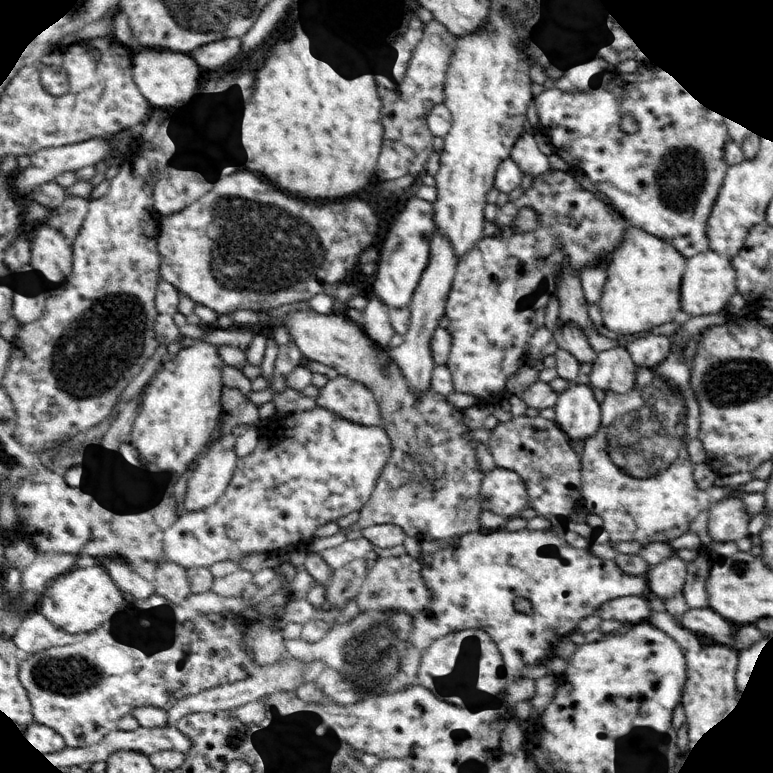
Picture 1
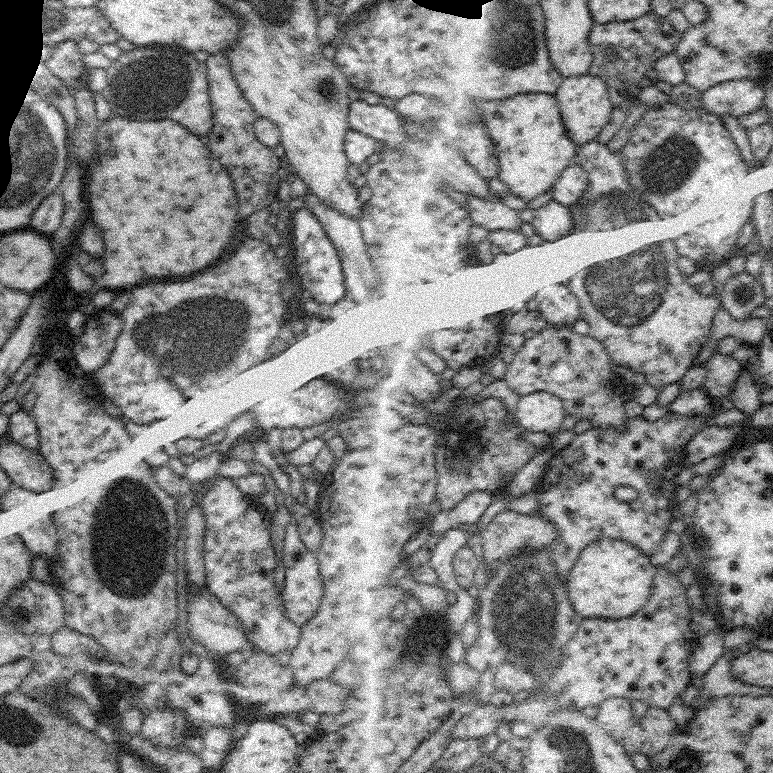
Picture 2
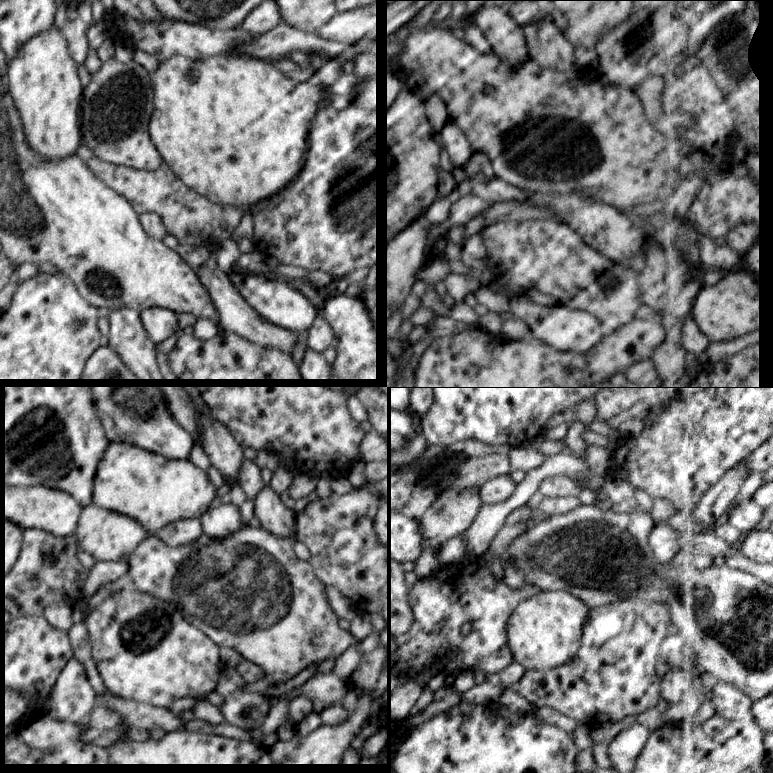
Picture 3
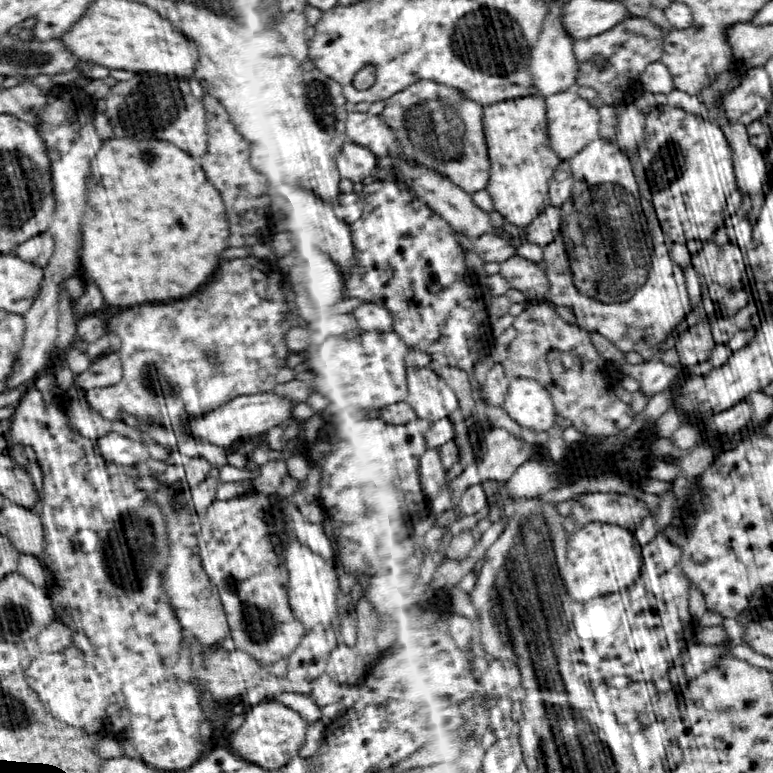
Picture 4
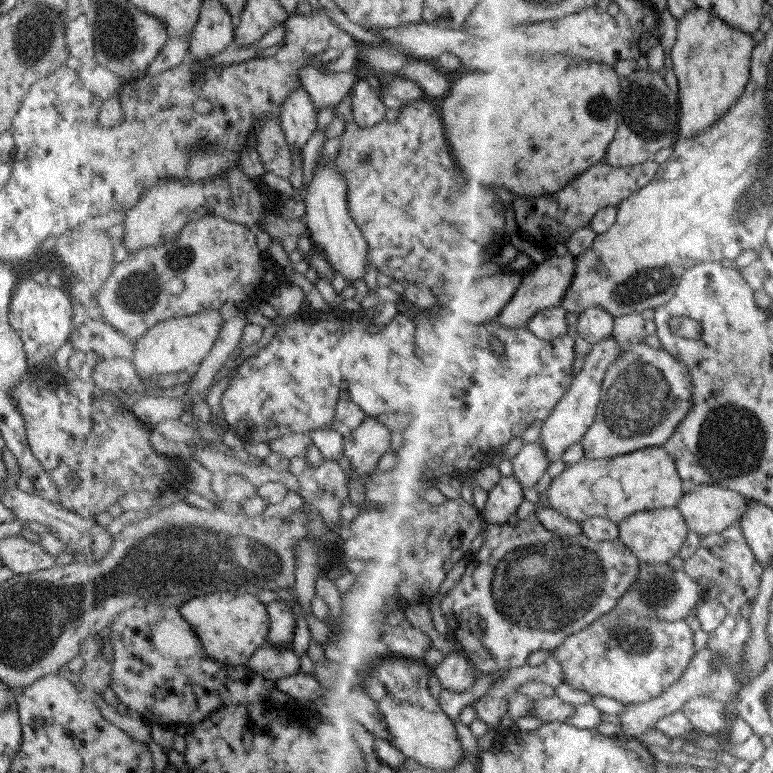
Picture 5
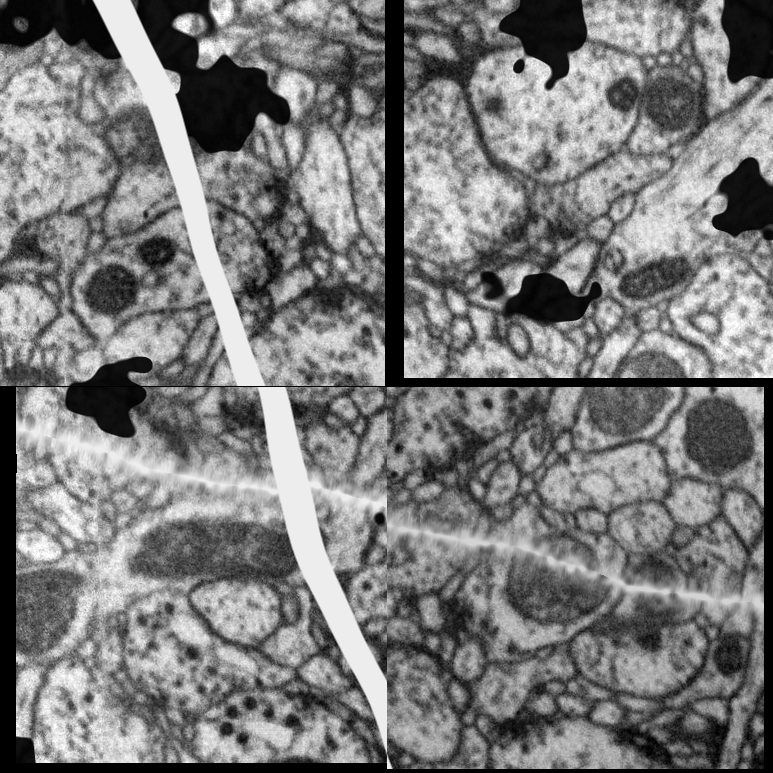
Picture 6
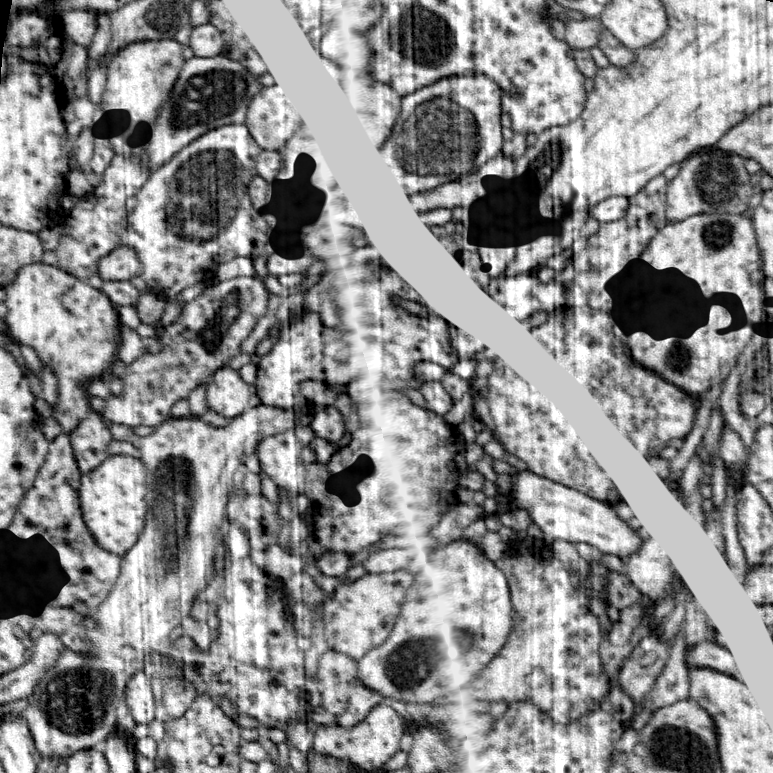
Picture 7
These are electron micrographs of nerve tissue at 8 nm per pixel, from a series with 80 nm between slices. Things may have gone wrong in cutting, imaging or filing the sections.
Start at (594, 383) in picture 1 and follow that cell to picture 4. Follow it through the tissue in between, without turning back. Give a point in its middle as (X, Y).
(545, 228)

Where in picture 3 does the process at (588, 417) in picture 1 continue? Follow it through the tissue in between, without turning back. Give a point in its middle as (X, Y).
(278, 521)

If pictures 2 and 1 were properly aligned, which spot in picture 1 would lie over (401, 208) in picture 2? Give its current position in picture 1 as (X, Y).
(498, 262)

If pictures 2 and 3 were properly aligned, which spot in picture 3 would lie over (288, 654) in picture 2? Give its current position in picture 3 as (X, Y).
(629, 319)

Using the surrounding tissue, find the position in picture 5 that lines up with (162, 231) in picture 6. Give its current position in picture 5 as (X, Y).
(182, 236)

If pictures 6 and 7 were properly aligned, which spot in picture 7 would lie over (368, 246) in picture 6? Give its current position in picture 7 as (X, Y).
(504, 449)

